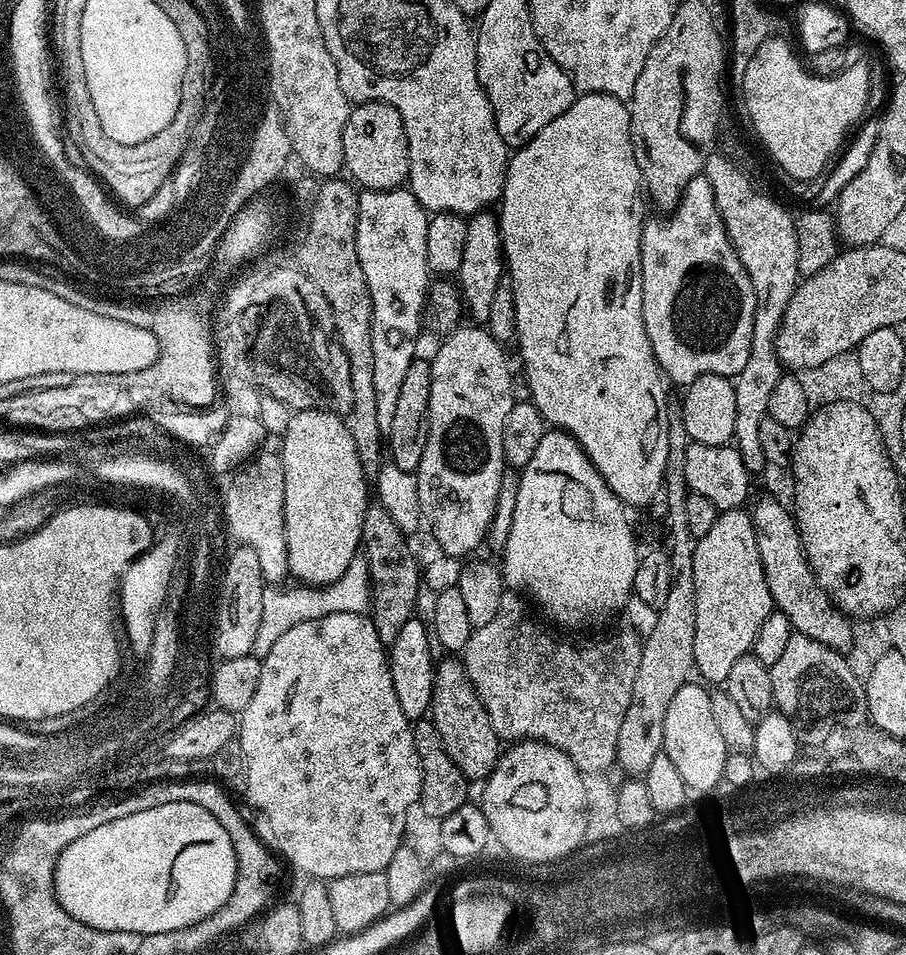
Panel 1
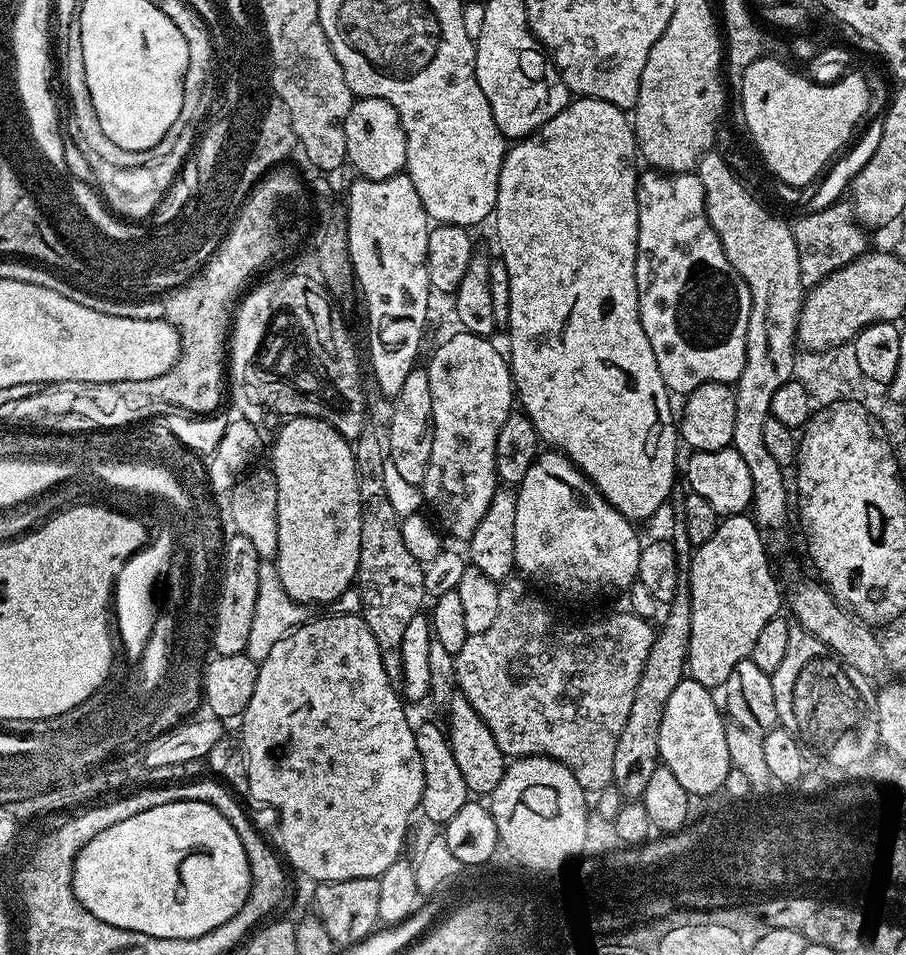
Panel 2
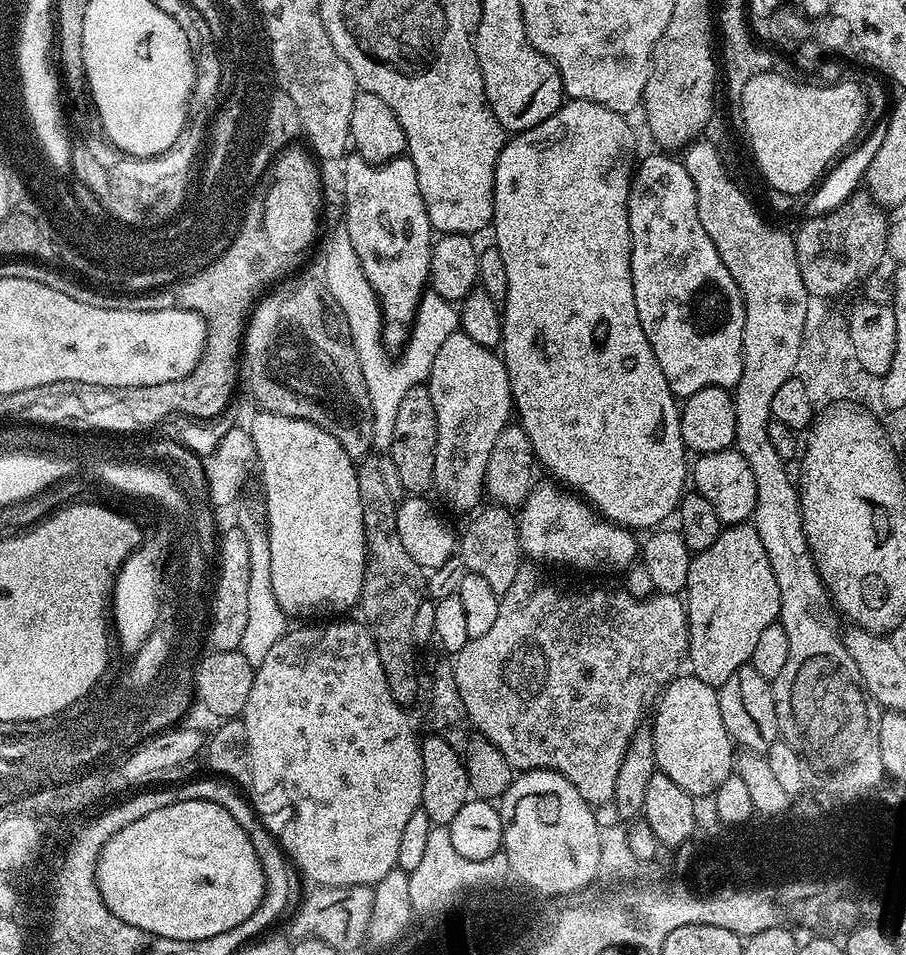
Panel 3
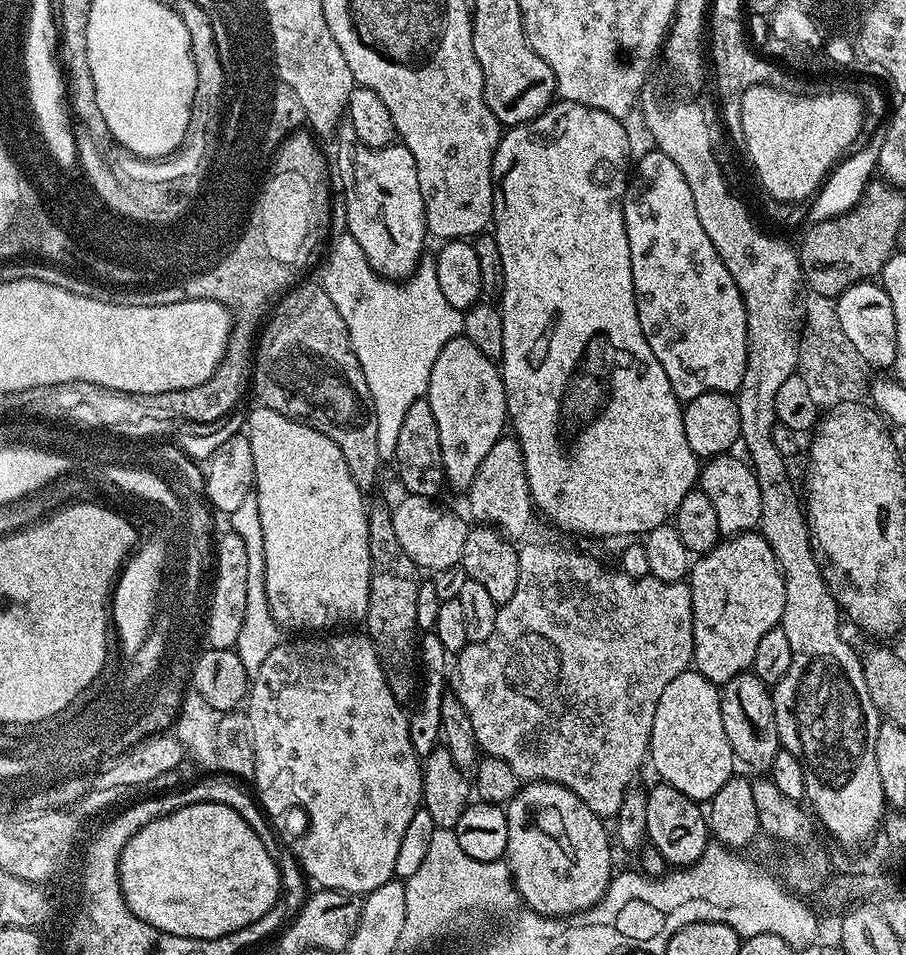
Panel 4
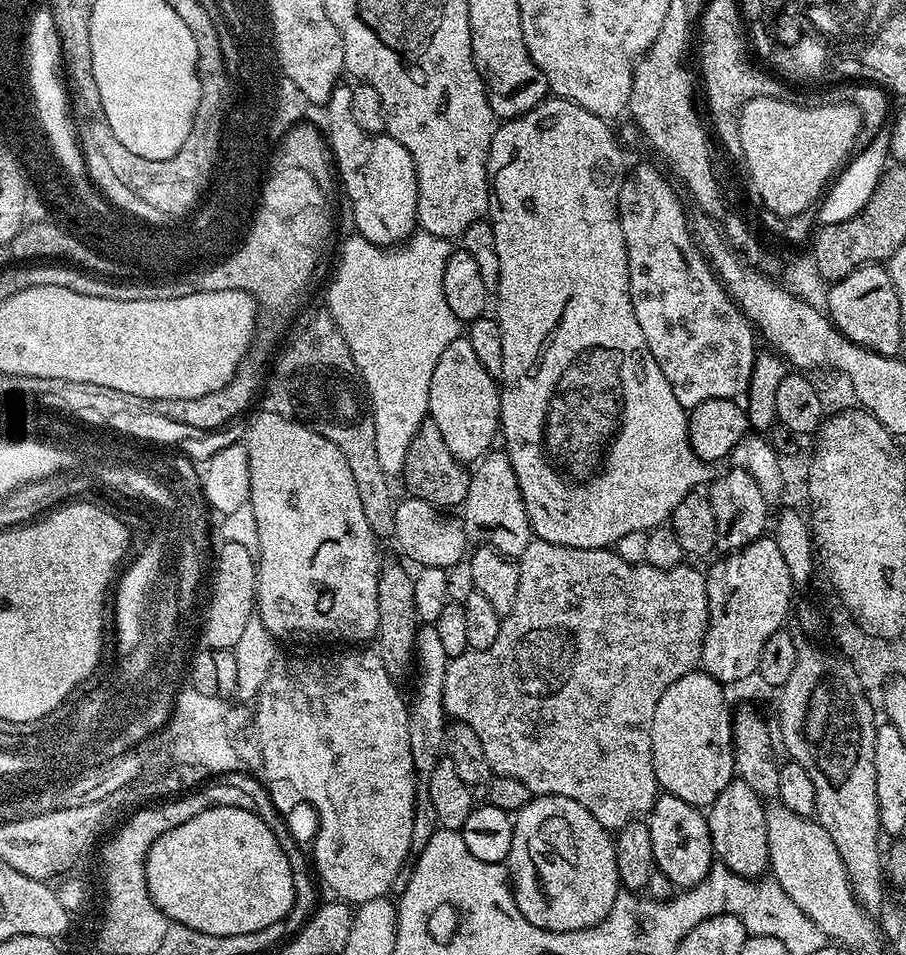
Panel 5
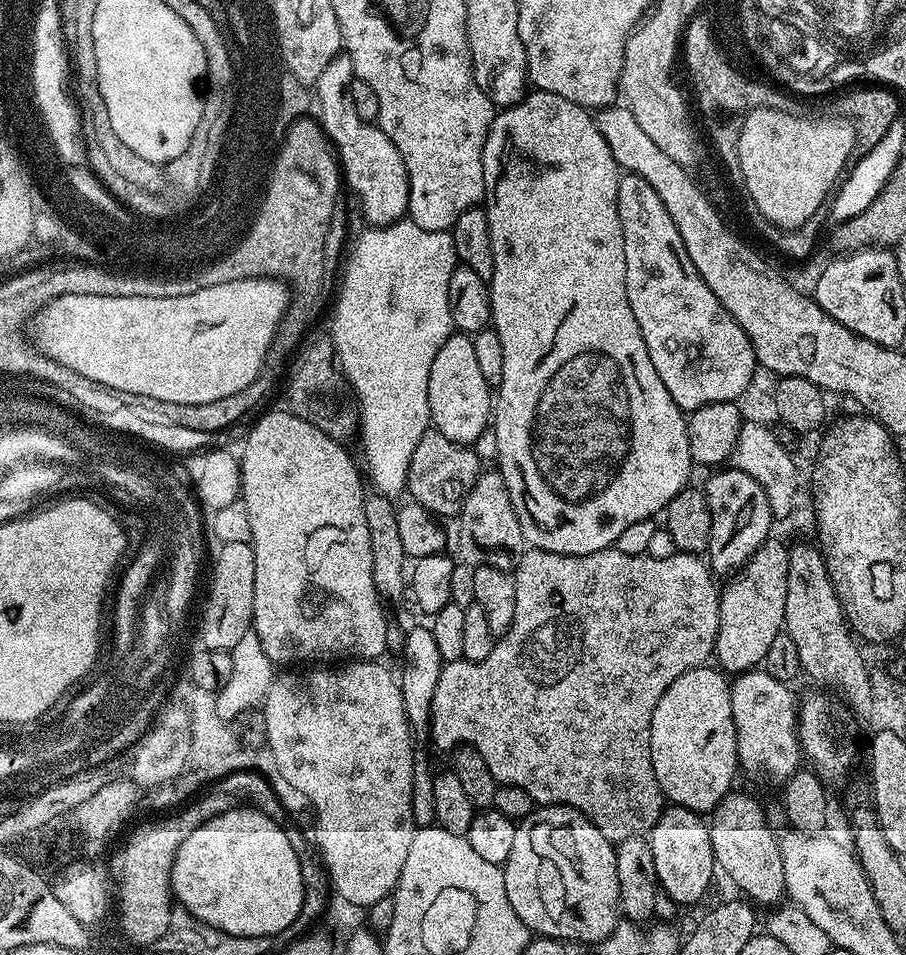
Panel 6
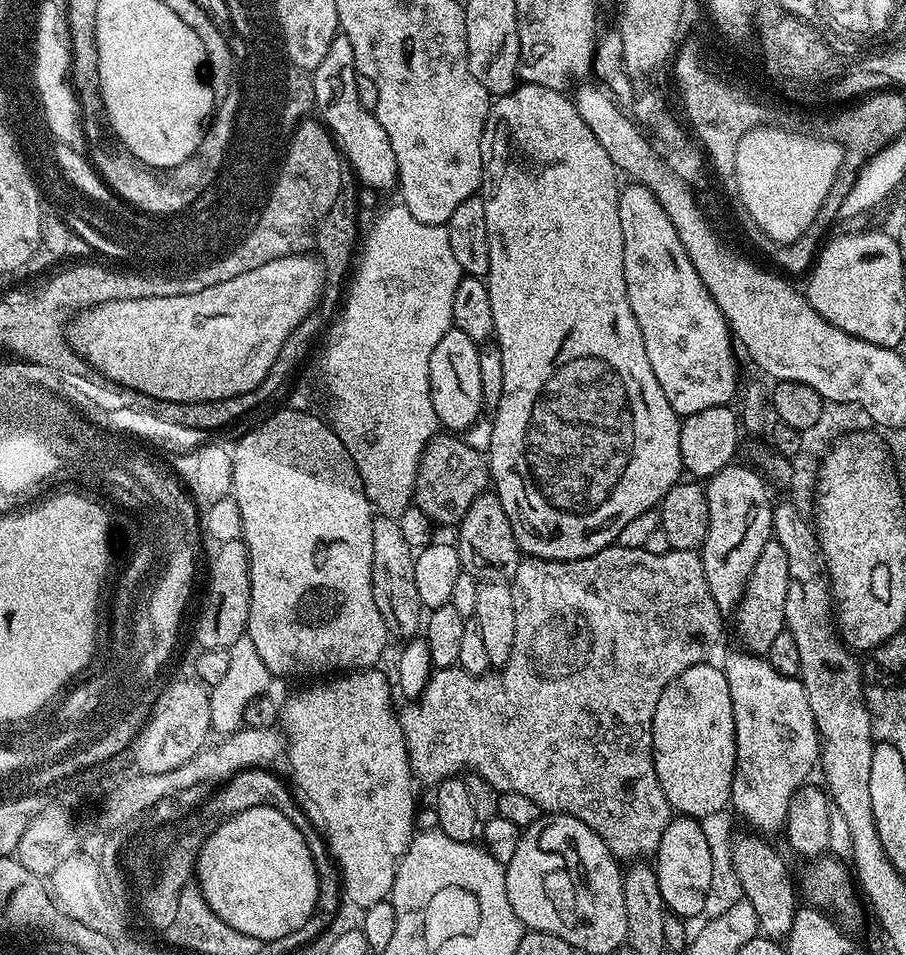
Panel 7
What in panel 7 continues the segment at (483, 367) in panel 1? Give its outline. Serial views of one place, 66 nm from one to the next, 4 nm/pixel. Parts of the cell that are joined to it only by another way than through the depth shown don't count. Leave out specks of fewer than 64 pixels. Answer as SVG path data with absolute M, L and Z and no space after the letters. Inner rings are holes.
M451 328L442 334L434 354L430 354L430 390L434 402L434 414L441 425L448 430L467 430L481 419L482 377L478 375L478 354L480 349L462 330Z

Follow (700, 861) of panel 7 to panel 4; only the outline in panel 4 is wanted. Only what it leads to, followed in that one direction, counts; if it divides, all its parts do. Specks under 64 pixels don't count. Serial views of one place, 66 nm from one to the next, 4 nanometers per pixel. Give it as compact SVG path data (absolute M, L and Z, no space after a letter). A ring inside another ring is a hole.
M656 782L652 789L647 789L645 800L647 839L651 847L660 851L669 866L684 870L696 864L710 843L705 809L697 801L682 794L682 790L674 790L674 786L663 782Z

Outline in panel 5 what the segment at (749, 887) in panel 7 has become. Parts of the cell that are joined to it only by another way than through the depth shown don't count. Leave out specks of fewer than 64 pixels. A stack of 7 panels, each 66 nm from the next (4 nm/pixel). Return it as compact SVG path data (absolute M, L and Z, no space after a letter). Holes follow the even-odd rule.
M738 778L732 779L726 786L726 790L722 790L718 794L718 798L714 798L714 802L708 805L706 815L708 825L710 826L712 851L719 863L725 864L734 874L749 878L763 877L769 871L768 839L766 838L766 804L765 801L760 799L758 794L754 794L754 790L750 790L750 786L746 786L746 782L742 782Z

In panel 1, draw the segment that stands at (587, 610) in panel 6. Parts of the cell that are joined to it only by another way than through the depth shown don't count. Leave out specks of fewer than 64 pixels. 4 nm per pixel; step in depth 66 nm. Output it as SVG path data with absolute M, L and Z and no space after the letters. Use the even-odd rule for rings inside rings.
M505 590L498 614L486 626L472 629L470 642L466 642L462 653L466 674L482 706L486 706L486 714L490 714L490 726L494 726L501 741L541 740L562 750L581 774L607 773L608 767L617 763L618 732L630 705L634 678L642 659L641 637L631 630L623 630L597 640L559 640L536 624L527 607L523 595Z

